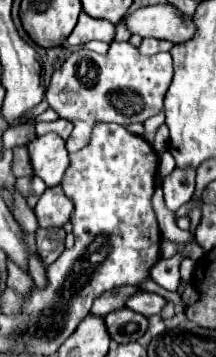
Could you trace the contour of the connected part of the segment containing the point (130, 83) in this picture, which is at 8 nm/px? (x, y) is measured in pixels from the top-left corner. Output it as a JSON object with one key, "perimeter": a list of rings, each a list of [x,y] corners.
{"perimeter":[[[132,43],[110,45],[106,55],[98,55],[88,49],[74,51],[64,65],[52,75],[46,91],[48,105],[74,125],[72,135],[66,141],[70,153],[88,145],[94,123],[110,121],[120,125],[144,123],[152,115],[162,111],[162,99],[172,81],[172,57],[170,53],[140,55]]]}

